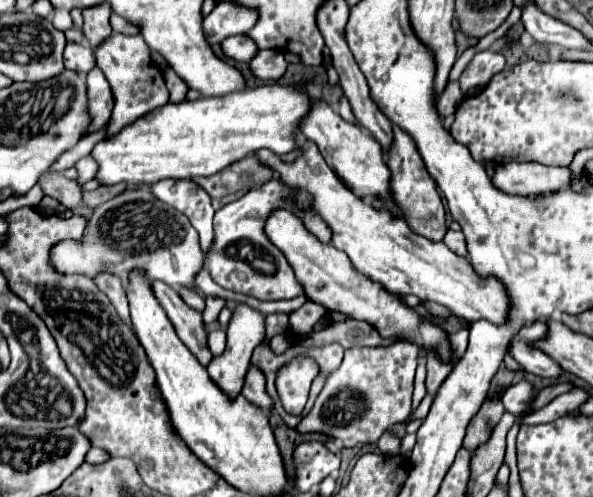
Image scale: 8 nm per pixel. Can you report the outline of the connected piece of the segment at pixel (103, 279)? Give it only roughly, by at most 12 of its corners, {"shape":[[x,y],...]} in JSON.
{"shape":[[99,272],[95,284],[109,296],[121,314],[129,322],[125,288],[121,278],[109,272]]}

